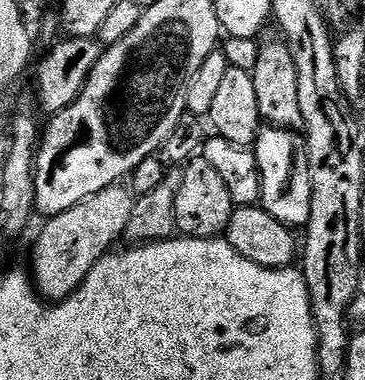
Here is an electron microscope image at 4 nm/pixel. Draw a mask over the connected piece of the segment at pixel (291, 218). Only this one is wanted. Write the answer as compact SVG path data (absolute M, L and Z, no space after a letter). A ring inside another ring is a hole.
M264 127L253 146L261 180L260 205L275 220L290 228L303 228L309 223L311 208L310 166L304 139L281 127Z

